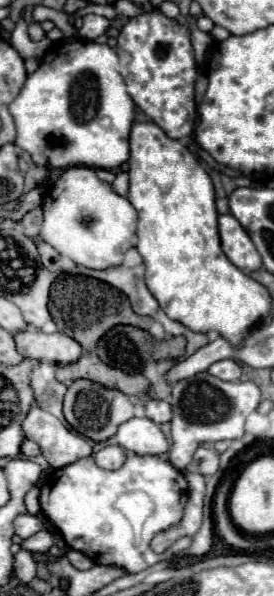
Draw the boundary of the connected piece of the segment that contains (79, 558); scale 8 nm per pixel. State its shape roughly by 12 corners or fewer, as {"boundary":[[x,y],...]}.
{"boundary":[[69,550],[67,558],[75,568],[87,570],[93,560],[77,550]]}

